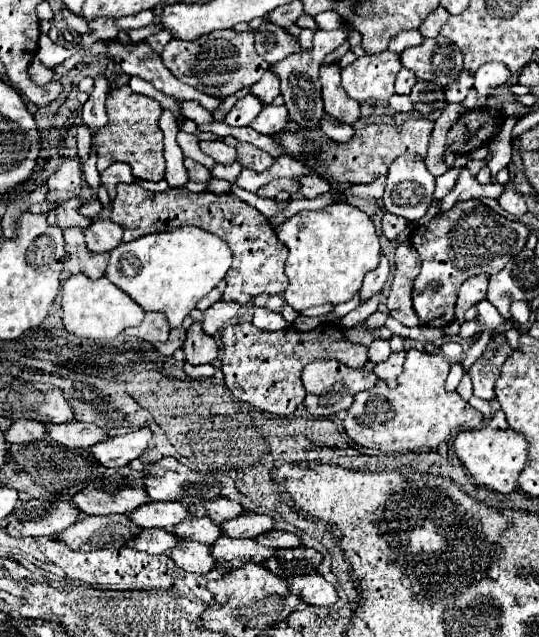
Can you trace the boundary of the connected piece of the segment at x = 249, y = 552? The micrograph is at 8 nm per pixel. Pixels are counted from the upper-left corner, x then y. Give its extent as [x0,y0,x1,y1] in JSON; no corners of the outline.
[211,535,277,571]

